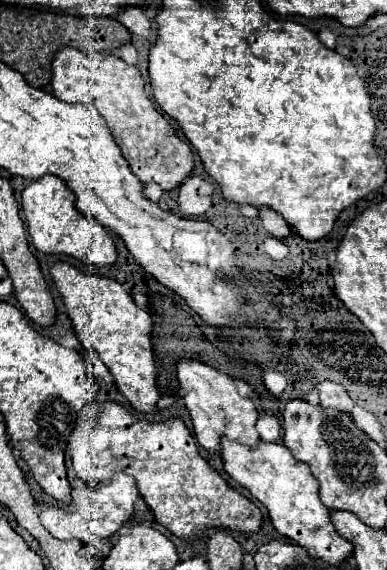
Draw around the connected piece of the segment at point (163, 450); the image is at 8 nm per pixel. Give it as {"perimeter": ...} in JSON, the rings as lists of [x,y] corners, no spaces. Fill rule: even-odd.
{"perimeter":[[[113,401],[99,405],[97,425],[77,429],[67,443],[73,469],[85,481],[109,479],[115,471],[123,471],[137,481],[137,489],[151,507],[155,519],[173,535],[193,539],[203,535],[205,527],[227,527],[235,531],[257,531],[261,525],[259,507],[235,491],[197,451],[191,431],[179,417],[161,423],[139,419]]]}

